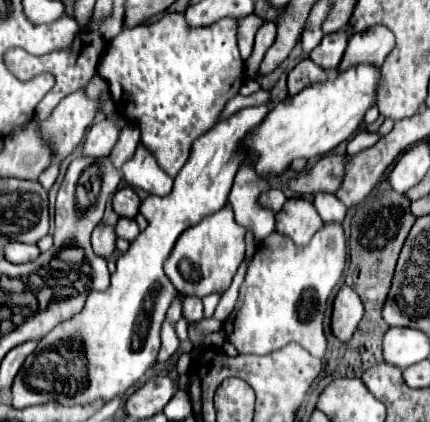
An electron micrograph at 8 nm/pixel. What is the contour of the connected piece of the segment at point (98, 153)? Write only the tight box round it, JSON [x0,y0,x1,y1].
[82,121,124,157]

